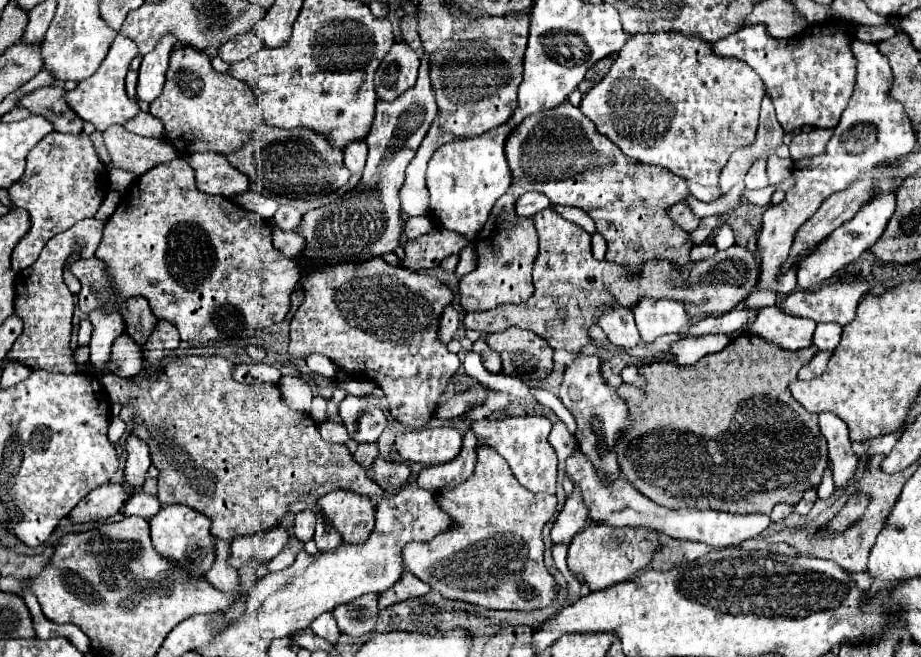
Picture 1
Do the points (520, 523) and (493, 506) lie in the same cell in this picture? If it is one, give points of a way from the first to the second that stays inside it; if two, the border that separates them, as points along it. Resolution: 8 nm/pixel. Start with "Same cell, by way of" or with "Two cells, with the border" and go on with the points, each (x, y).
Same cell, by way of (519, 525)

